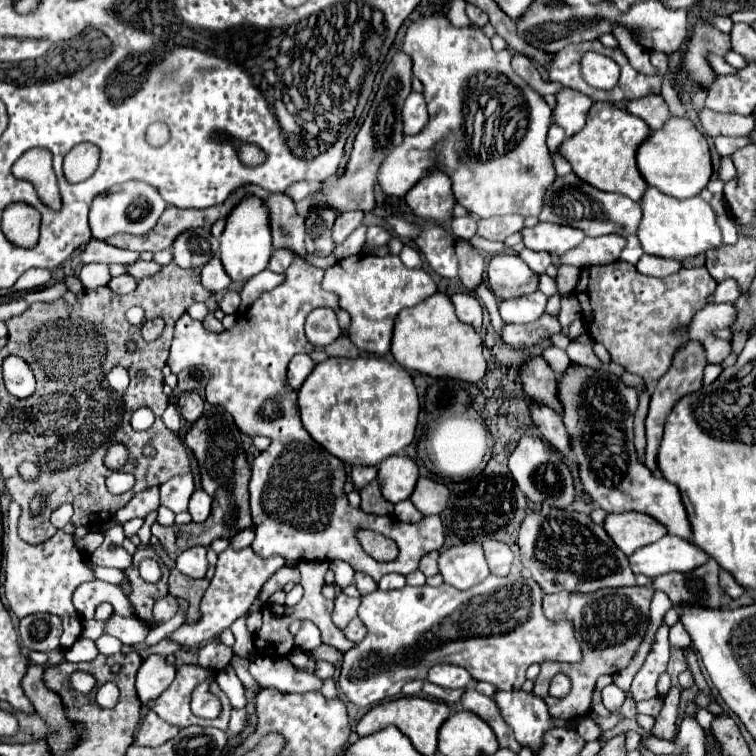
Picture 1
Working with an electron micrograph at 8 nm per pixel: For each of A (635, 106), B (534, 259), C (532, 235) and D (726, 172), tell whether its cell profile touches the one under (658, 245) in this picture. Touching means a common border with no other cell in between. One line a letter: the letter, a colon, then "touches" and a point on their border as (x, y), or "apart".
A: apart
B: apart
C: apart
D: apart

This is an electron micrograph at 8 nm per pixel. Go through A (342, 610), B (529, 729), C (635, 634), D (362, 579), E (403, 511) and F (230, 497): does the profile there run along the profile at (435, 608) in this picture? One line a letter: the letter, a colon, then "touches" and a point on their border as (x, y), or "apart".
A: touches (358, 607)
B: touches (509, 690)
C: touches (572, 632)
D: touches (369, 593)
E: apart
F: apart

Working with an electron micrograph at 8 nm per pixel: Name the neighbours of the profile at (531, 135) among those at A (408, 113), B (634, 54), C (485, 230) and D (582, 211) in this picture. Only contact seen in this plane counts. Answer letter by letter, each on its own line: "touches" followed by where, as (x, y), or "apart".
A: touches (427, 120)
B: apart
C: touches (504, 215)
D: touches (544, 196)

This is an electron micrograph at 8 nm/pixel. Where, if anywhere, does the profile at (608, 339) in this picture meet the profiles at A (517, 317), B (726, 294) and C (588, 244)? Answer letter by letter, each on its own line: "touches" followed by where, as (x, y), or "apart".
A: apart
B: touches (712, 293)
C: touches (600, 264)

